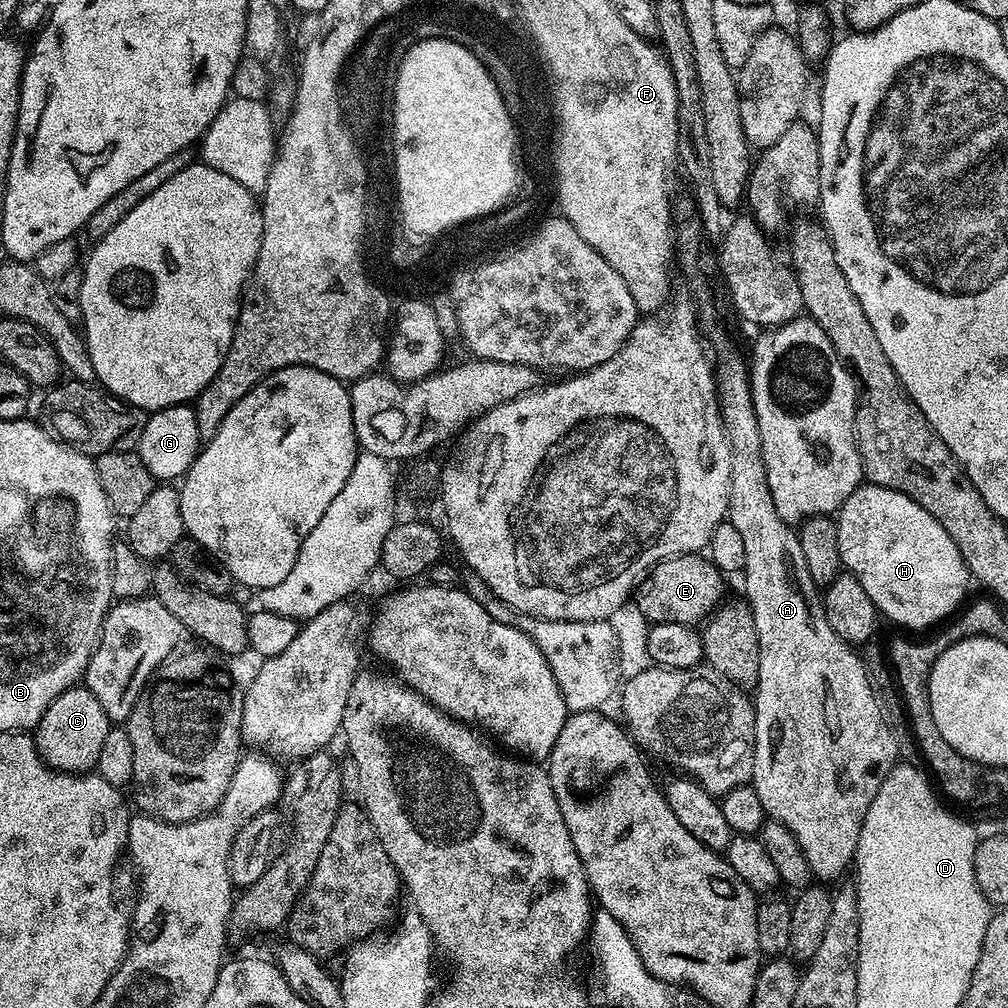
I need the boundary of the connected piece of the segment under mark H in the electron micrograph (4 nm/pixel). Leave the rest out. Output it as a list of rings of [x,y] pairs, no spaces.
[[[864,482],[839,508],[838,516],[840,563],[862,582],[862,590],[870,594],[870,602],[883,619],[885,616],[904,628],[931,629],[965,603],[964,591],[970,581],[966,562],[954,546],[954,538],[918,502],[901,492]]]

